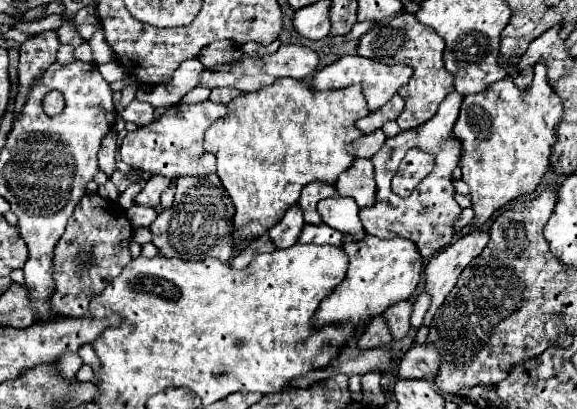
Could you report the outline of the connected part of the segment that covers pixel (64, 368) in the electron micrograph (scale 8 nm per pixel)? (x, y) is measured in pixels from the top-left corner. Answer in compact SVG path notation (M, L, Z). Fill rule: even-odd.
M66 353L66 355L62 355L62 357L56 361L56 365L58 365L60 375L62 375L64 379L72 379L72 377L76 377L76 371L80 369L82 359L80 359L76 353Z

